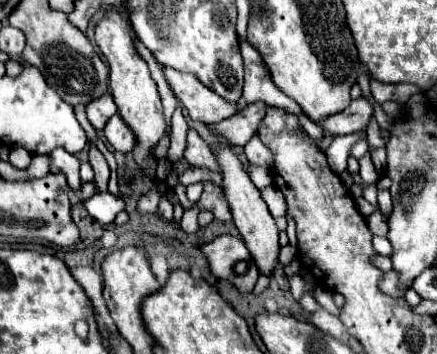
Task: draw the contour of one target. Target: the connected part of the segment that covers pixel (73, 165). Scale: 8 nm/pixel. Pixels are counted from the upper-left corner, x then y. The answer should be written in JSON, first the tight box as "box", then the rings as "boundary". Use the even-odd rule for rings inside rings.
{"box":[51,148,81,190],"boundary":[[[57,148],[51,152],[51,172],[61,172],[67,176],[67,182],[73,190],[81,190],[81,178],[79,178],[79,160],[65,152],[63,148]]]}

